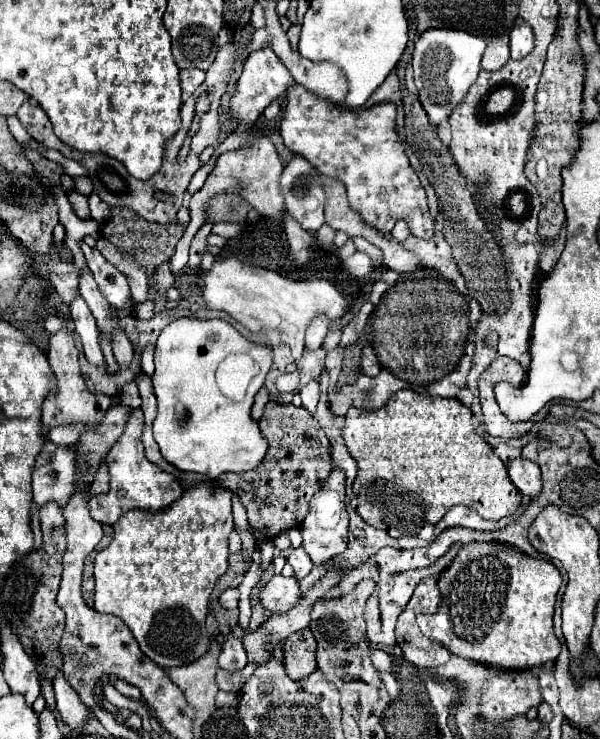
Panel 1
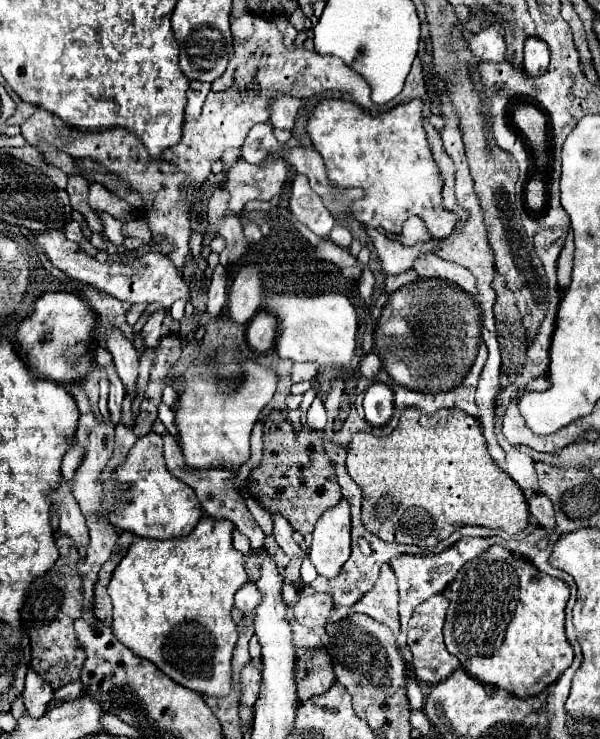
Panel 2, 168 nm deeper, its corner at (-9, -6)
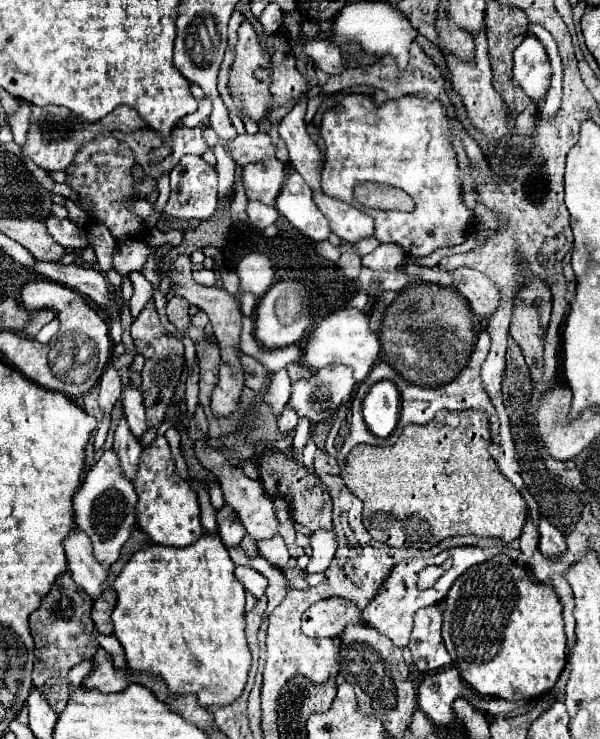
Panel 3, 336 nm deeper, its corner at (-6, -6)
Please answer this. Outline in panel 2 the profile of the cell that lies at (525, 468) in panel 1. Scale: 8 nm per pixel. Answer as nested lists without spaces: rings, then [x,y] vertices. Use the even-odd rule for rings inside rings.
[[[536,493],[528,499],[528,507],[530,507],[530,513],[538,519],[538,525],[542,529],[546,529],[548,533],[556,527],[554,523],[554,509],[552,509],[552,503],[550,499],[544,495],[544,493]]]

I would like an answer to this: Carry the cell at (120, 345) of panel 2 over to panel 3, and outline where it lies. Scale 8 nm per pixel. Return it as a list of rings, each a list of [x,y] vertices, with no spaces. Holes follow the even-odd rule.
[[[127,383],[121,387],[121,399],[123,399],[123,413],[127,417],[127,423],[137,439],[147,431],[145,425],[145,407],[143,407],[143,397],[141,391],[135,389],[133,383]]]

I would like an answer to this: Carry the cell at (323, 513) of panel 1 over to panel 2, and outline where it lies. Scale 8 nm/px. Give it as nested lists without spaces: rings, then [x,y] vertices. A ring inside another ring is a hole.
[[[342,499],[334,509],[326,511],[312,533],[310,561],[322,577],[336,577],[350,555],[350,507]]]

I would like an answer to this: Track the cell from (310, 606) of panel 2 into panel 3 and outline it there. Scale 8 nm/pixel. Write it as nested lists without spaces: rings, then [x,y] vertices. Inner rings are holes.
[[[327,597],[313,603],[301,617],[303,633],[309,637],[337,637],[349,623],[365,623],[359,609],[341,597]]]

